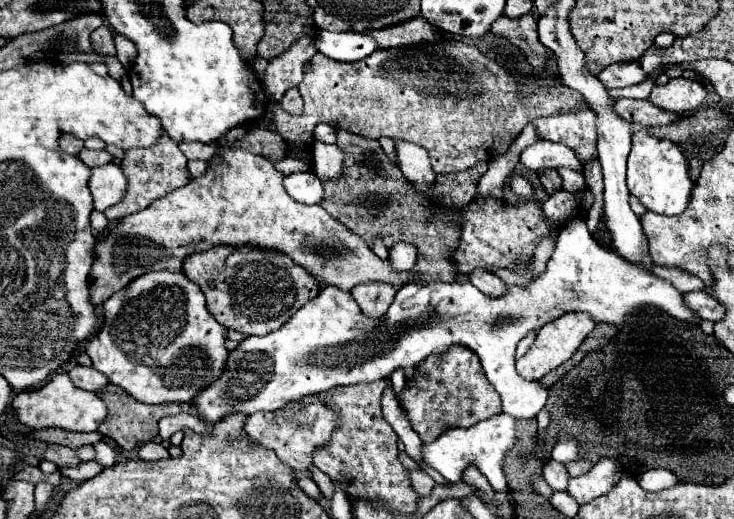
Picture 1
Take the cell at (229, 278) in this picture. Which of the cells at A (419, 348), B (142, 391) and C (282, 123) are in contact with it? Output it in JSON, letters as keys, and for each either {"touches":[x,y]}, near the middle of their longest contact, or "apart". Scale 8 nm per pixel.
{"A":{"touches":[287,320]},"B":{"touches":[205,300]},"C":"apart"}

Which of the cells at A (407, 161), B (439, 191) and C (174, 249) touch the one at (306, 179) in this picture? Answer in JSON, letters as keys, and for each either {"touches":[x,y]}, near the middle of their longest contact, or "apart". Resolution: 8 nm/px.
{"A":"apart","B":{"touches":[323,193]},"C":{"touches":[294,198]}}

